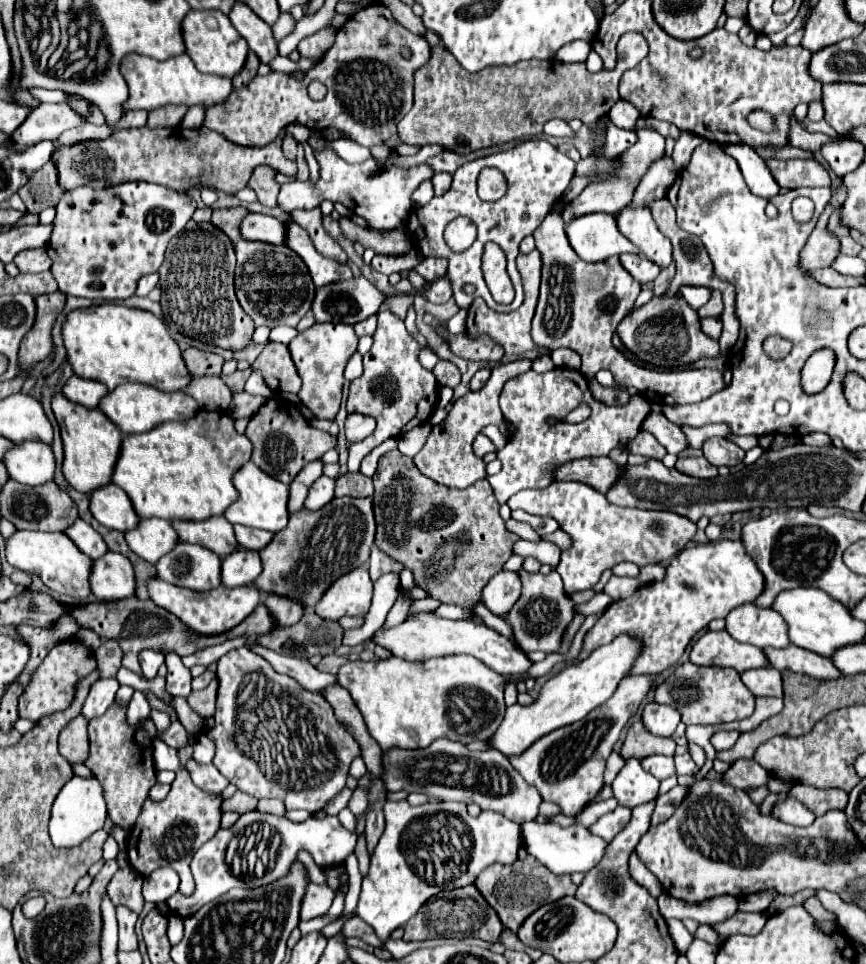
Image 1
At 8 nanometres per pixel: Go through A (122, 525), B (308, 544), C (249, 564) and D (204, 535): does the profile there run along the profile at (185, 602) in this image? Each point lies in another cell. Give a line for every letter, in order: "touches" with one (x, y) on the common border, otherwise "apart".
A: apart
B: touches (258, 589)
C: touches (236, 587)
D: apart

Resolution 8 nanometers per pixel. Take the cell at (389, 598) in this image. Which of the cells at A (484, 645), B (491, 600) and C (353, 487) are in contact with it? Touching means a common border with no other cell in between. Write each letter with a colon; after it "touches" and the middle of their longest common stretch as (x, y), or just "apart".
A: touches (374, 632)
B: apart
C: apart

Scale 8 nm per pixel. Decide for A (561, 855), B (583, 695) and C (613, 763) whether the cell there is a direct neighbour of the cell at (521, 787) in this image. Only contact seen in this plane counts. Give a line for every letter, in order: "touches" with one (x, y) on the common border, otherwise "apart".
A: touches (528, 821)
B: touches (500, 751)
C: apart

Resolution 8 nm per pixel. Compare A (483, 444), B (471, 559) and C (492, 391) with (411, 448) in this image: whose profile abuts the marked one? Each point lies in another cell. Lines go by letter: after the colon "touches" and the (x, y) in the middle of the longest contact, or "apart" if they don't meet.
A: apart
B: touches (404, 454)
C: touches (424, 442)

